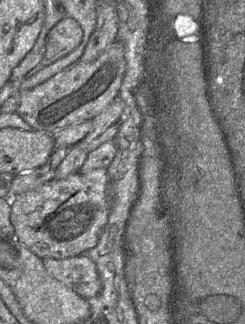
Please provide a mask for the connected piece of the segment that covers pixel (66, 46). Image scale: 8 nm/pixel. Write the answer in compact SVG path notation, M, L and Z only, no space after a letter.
M72 18L60 20L48 33L46 51L41 62L26 76L31 76L40 69L54 63L78 47L83 32L80 25Z

